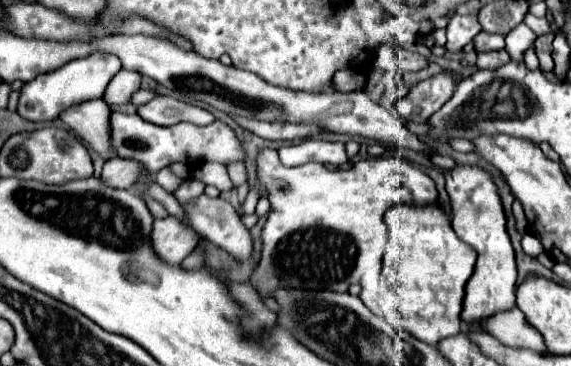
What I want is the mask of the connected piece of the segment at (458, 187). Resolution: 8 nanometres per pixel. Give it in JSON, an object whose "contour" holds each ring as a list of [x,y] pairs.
{"contour":[[[455,166],[445,174],[447,192],[451,198],[451,226],[455,234],[477,252],[477,264],[465,286],[461,320],[469,326],[487,320],[515,306],[515,252],[505,228],[505,212],[491,176],[475,166]]]}

